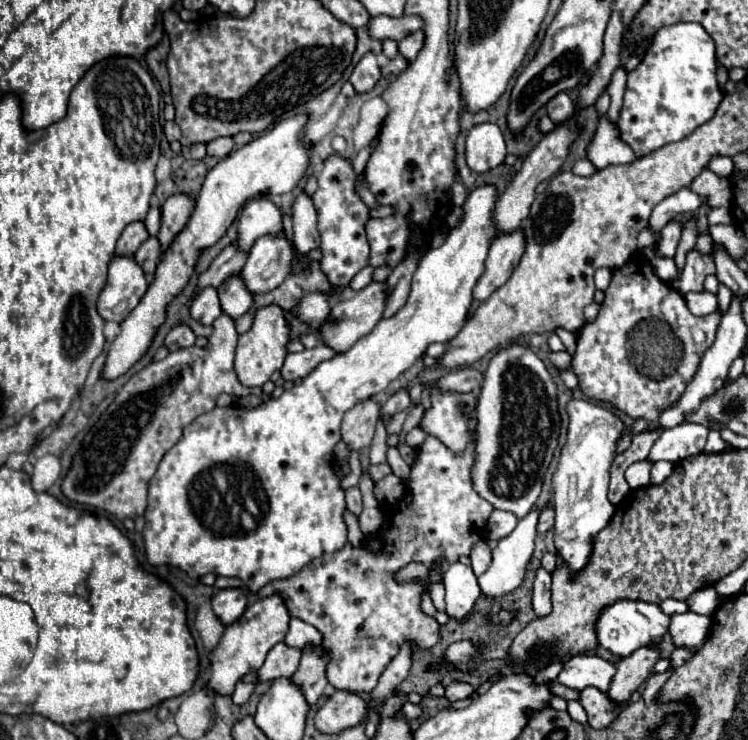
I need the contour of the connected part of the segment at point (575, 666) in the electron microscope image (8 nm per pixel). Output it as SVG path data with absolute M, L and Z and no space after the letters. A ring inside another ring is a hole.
M582 654L572 656L568 662L564 662L556 682L572 690L584 690L588 686L594 686L600 692L608 692L614 672L616 666L612 662L598 658L596 654Z

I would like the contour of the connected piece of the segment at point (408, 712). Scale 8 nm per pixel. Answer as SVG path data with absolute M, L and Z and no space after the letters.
M404 700L402 708L396 712L396 718L402 718L402 720L412 720L412 718L418 718L420 714L422 714L420 706L416 706L416 704L412 704L412 702Z

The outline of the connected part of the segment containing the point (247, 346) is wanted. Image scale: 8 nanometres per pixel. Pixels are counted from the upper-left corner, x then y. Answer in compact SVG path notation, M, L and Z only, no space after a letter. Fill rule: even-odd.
M266 306L256 310L256 318L252 328L240 336L238 340L238 348L236 348L236 360L234 360L234 368L238 374L238 380L244 386L262 386L270 380L270 376L282 368L284 358L288 354L286 346L288 342L292 342L290 338L290 324L284 318L284 312L276 306Z

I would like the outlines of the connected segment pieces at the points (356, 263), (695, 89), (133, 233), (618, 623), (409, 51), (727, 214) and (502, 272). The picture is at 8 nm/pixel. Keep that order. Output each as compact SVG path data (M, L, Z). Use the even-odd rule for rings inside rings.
M330 156L318 174L318 190L312 196L314 208L318 212L318 232L322 236L322 272L334 286L348 286L350 280L368 264L368 242L364 224L370 220L368 206L356 194L356 174L348 160L340 156Z
M674 24L664 26L656 32L654 42L644 56L644 62L638 64L634 72L628 74L626 92L624 92L624 106L620 110L620 138L634 150L634 154L646 156L668 142L680 142L682 138L690 136L698 126L712 120L718 106L722 102L722 92L716 82L716 54L714 54L714 40L700 24Z
M142 222L128 224L116 242L116 256L134 256L134 252L140 248L144 240L148 240L144 224Z
M624 600L624 602L616 602L602 610L596 622L596 634L598 634L598 642L606 650L610 650L612 654L620 658L626 658L642 646L660 644L664 634L668 632L668 626L670 626L670 614L664 614L658 604L642 602L642 600L634 600L634 602Z
M420 30L420 32L412 32L412 36L402 38L402 40L398 42L398 50L400 50L400 54L402 54L408 62L412 62L412 60L416 58L416 54L420 52L422 44L424 44L424 32Z
M712 208L712 212L708 214L708 224L732 224L730 208Z
M518 230L514 234L500 234L490 244L484 272L472 290L474 300L484 302L496 288L500 288L508 280L508 276L512 274L516 264L520 262L522 254L524 254L522 230Z

